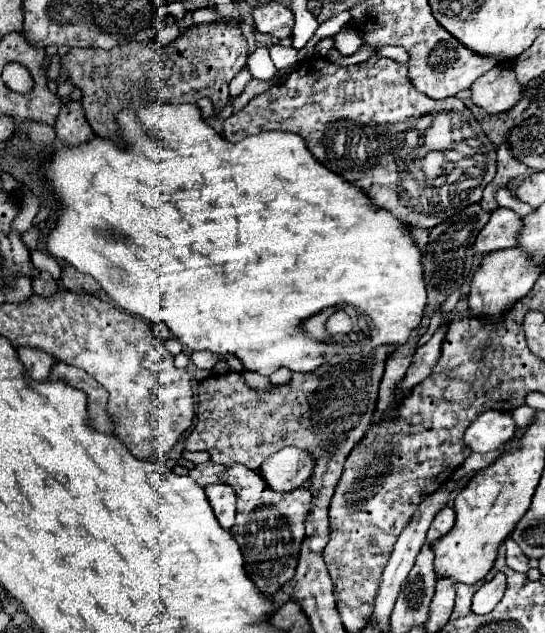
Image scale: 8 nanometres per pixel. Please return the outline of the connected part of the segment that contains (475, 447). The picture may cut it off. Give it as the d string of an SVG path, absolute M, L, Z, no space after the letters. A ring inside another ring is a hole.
M484 411L478 415L464 433L464 443L472 453L488 453L500 449L516 433L510 413Z

